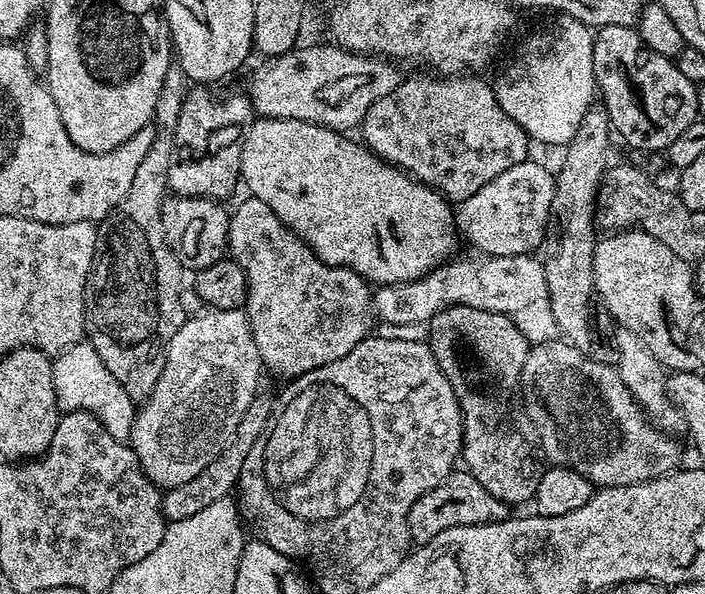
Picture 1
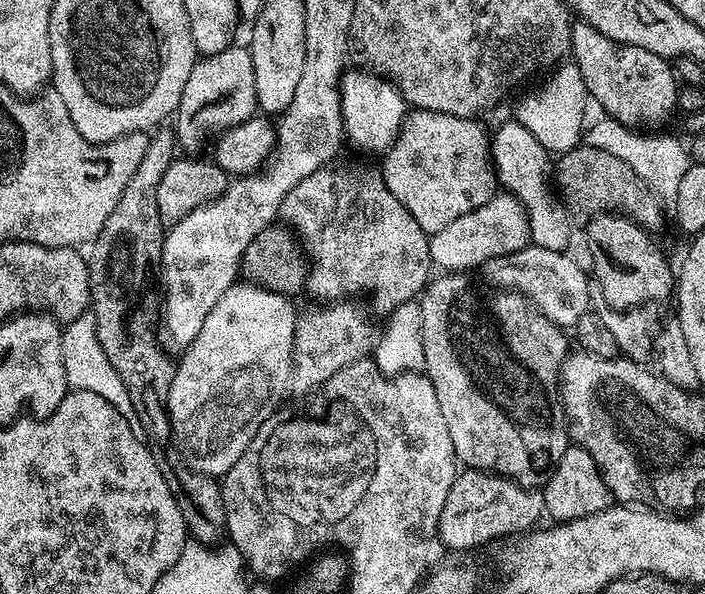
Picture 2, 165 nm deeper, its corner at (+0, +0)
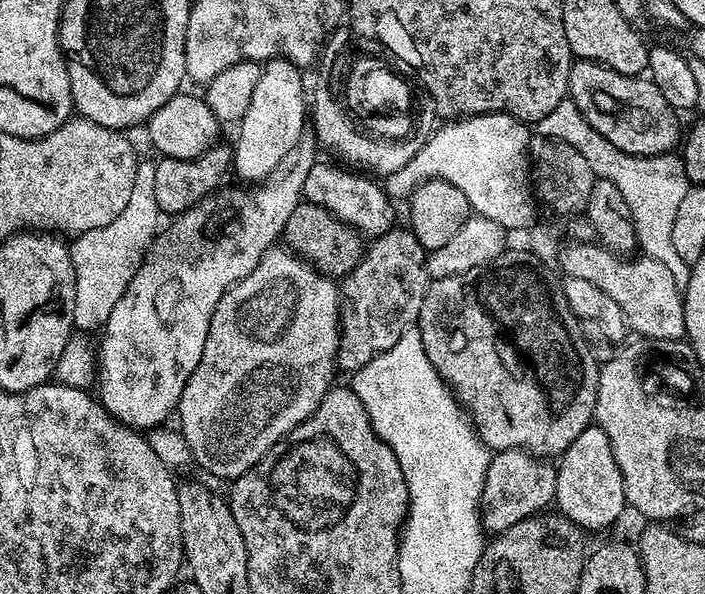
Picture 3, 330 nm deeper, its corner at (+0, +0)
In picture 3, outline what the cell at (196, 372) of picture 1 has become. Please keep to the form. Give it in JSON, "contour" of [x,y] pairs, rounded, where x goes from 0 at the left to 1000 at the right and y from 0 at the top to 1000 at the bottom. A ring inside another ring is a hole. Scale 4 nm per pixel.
{"contour":[[[403,414],[380,418],[377,428],[372,428],[372,441],[366,441],[366,448],[360,448],[360,455],[349,461],[349,468],[343,468],[343,475],[338,475],[321,495],[315,495],[315,508],[309,508],[298,535],[298,562],[292,562],[292,582],[287,589],[287,603],[281,608],[281,616],[275,616],[275,630],[270,630],[264,643],[264,657],[258,657],[258,670],[252,682],[252,702],[255,700],[252,726],[264,737],[264,751],[270,751],[272,774],[284,779],[288,793],[313,805],[338,803],[349,791],[359,788],[384,754],[399,746],[403,736],[411,732],[423,715],[444,700],[465,655],[472,652],[475,640],[471,638],[477,630],[479,631],[478,599],[484,572],[484,524],[484,487],[478,473],[458,465],[441,444],[433,444],[426,433],[410,424]]]}

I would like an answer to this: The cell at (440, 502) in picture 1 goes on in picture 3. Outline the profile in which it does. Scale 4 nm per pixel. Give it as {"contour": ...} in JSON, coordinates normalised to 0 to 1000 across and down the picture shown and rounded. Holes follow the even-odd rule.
{"contour":[[[736,754],[704,761],[692,776],[689,811],[684,818],[681,879],[698,899],[723,892],[723,886],[770,864],[776,857],[772,854],[787,843],[790,818],[787,779],[772,771],[756,771]]]}

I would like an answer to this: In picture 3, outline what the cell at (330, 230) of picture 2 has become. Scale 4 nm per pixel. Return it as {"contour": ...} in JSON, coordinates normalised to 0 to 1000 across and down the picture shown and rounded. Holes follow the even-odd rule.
{"contour":[[[444,274],[431,308],[430,335],[438,343],[450,343],[485,374],[499,379],[506,391],[522,401],[535,401],[552,391],[563,375],[562,357],[556,352],[557,332],[532,301],[492,281],[475,283],[471,276]],[[494,288],[494,290],[492,290]],[[533,308],[533,310],[532,310]]]}

